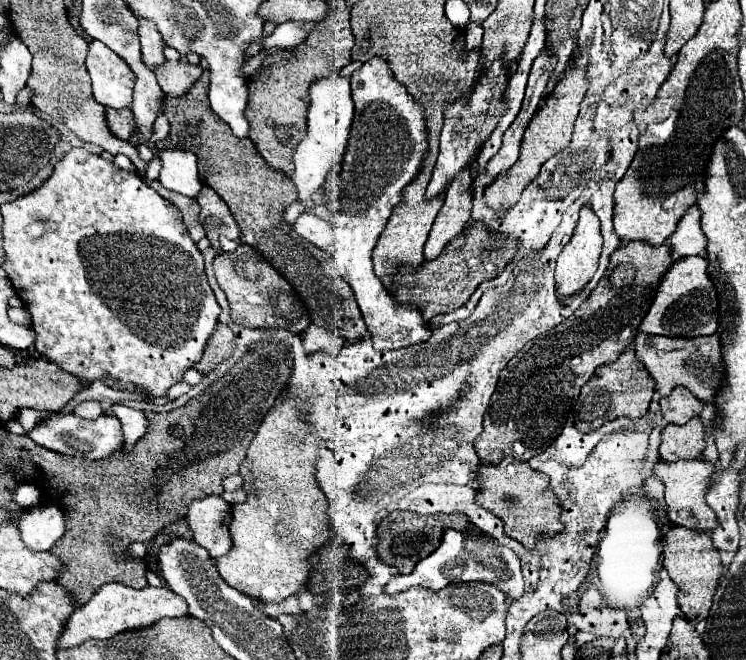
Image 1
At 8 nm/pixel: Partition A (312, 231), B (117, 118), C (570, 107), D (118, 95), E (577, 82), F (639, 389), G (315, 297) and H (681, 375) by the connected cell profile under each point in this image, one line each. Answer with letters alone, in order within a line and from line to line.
A
B
C E
D
F
G
H

